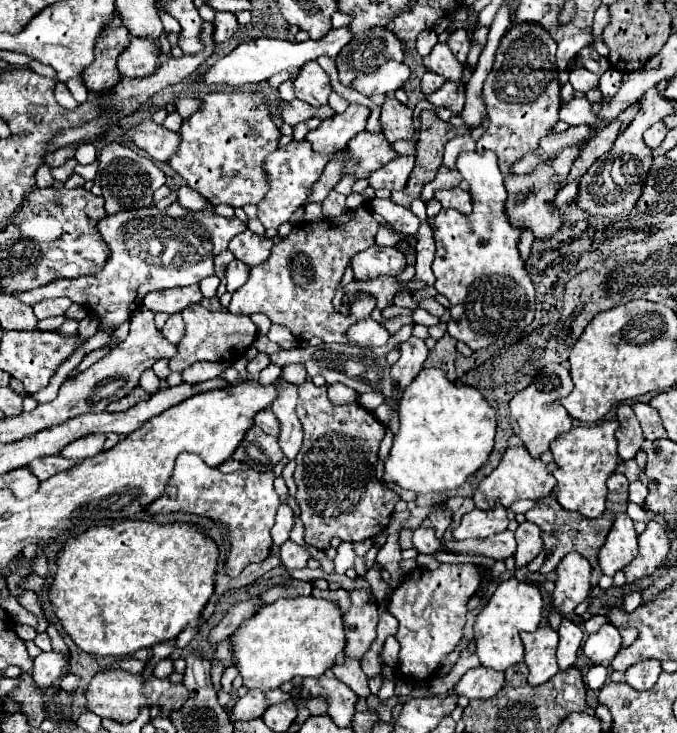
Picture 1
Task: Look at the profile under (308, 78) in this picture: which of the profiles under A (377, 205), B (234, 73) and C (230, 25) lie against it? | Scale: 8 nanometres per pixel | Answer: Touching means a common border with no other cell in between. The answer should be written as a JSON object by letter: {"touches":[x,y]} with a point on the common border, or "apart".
{"A":"apart","B":{"touches":[307,62]},"C":"apart"}

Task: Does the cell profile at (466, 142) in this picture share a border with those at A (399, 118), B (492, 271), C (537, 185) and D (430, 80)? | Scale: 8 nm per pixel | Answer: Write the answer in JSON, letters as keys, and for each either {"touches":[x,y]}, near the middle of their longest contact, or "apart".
{"A":"apart","B":{"touches":[460,153]},"C":"apart","D":"apart"}

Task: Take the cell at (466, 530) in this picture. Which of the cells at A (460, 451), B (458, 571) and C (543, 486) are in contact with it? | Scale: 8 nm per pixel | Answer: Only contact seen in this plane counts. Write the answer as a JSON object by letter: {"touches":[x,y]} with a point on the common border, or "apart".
{"A":"apart","B":"apart","C":{"touches":[492,507]}}

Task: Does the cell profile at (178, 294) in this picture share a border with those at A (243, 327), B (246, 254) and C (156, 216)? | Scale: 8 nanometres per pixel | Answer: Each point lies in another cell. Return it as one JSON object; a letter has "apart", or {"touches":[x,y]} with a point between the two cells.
{"A":{"touches":[192,304]},"B":"apart","C":{"touches":[166,289]}}

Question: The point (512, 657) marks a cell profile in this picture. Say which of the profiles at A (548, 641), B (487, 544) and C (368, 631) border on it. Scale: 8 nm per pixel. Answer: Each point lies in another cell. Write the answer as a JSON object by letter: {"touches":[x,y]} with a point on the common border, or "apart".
{"A":{"touches":[521,639]},"B":"apart","C":"apart"}

